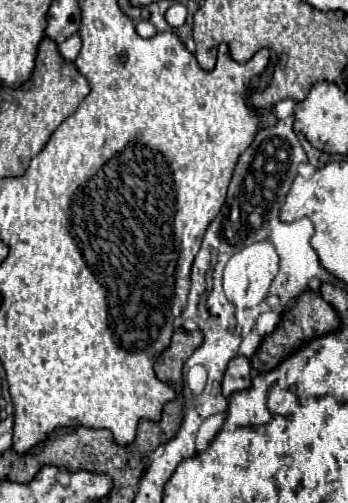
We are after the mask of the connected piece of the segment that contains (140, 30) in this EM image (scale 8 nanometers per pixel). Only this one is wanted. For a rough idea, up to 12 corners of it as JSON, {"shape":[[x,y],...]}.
{"shape":[[139,20],[135,30],[141,38],[153,38],[157,34],[149,20]]}

